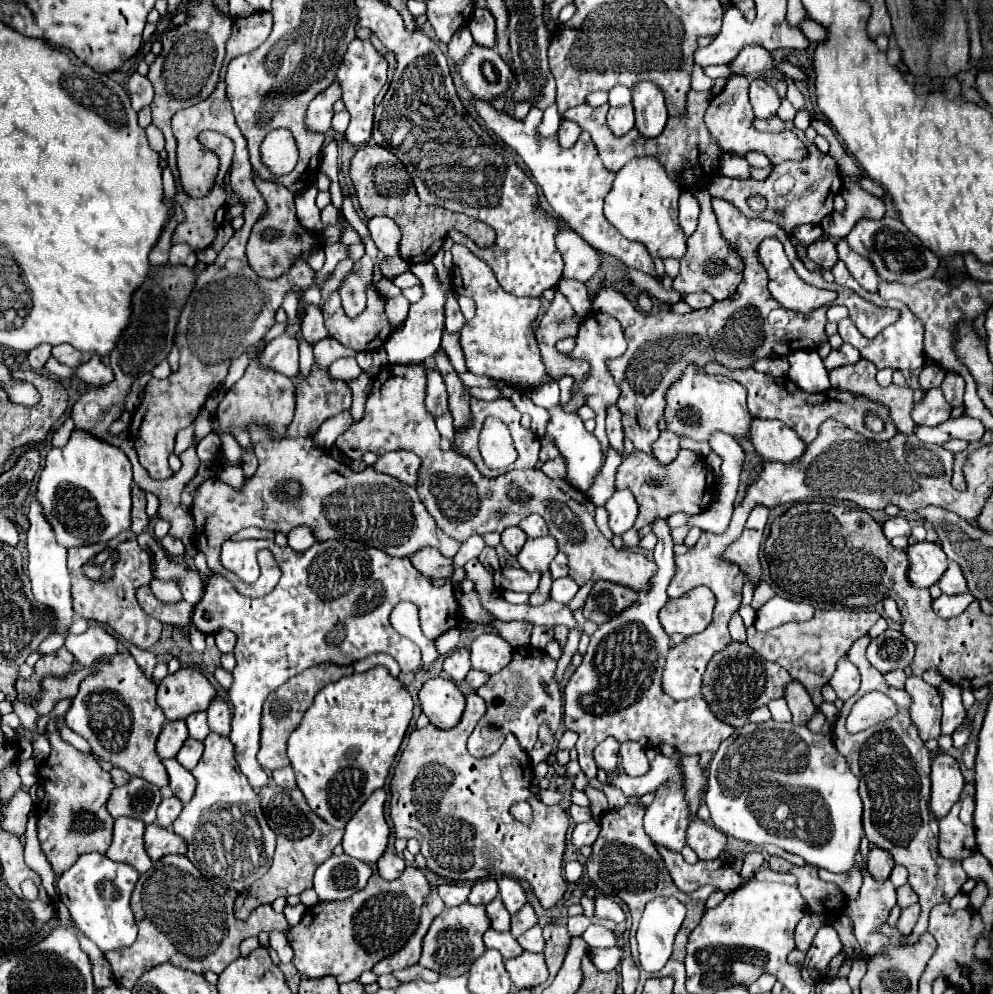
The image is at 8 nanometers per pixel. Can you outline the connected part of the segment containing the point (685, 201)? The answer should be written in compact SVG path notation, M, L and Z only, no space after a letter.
M683 193L679 199L679 223L687 237L697 229L697 217L699 217L699 201L691 193Z

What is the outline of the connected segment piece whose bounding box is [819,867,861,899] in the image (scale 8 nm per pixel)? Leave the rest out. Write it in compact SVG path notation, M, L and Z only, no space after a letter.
M853 867L849 873L843 873L843 875L841 873L835 875L835 873L819 869L819 877L823 881L833 881L847 895L847 899L855 899L855 895L859 893L859 887L861 887L861 873L857 867Z

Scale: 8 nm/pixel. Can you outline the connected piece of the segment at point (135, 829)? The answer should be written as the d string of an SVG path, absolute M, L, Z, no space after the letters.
M131 817L115 819L115 835L111 847L107 849L107 857L111 861L127 863L135 867L139 873L145 873L153 865L153 861L145 851L143 833L145 833L143 821Z

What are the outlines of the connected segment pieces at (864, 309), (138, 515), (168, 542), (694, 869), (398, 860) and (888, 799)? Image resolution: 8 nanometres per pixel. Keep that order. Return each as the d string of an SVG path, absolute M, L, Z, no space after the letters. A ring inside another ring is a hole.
M713 199L713 211L717 215L717 223L719 223L723 239L731 243L731 247L739 253L745 265L743 281L739 283L735 295L731 295L725 301L713 303L707 309L691 311L687 315L677 315L673 311L659 311L657 315L643 315L615 287L599 287L593 299L595 311L607 311L621 323L625 339L629 343L627 351L619 359L611 359L611 375L621 389L621 397L617 405L623 413L625 435L633 441L637 449L641 449L647 455L653 455L651 445L659 439L657 421L663 415L665 393L685 373L689 365L705 367L707 363L719 363L727 369L747 369L759 359L767 359L771 355L789 355L789 353L803 351L803 349L819 349L821 345L829 341L825 333L825 325L827 325L825 307L809 315L785 311L783 321L769 321L771 313L781 309L781 305L771 297L767 289L767 271L763 263L759 261L759 243L763 239L775 237L783 243L789 261L793 263L797 275L805 283L813 287L837 291L839 297L835 303L845 305L849 309L853 323L865 337L875 337L881 329L885 329L897 319L897 311L879 309L873 303L861 299L855 291L847 287L839 287L837 283L827 283L819 273L807 271L805 265L799 261L791 239L785 235L781 227L775 227L775 223L769 223L763 219L747 219L739 209L731 207L731 203L723 199Z
M133 485L133 513L131 513L131 531L141 533L149 527L149 517L145 513L145 491Z
M167 535L167 537L163 537L159 543L161 543L163 551L165 551L171 559L177 559L177 557L181 557L181 555L183 555L183 549L185 549L185 547L183 547L183 543L181 543L179 539L175 539L175 537L169 537L169 535Z
M659 847L659 851L661 851L661 857L665 859L667 871L671 873L671 879L685 893L691 893L705 883L729 893L743 883L741 875L735 873L731 869L731 865L727 865L721 859L697 861L695 865L689 865L689 863L685 863L685 859L681 855L671 855L671 851L667 851L665 847Z
M385 853L385 855L379 859L379 863L377 863L379 875L381 875L383 879L387 879L387 881L399 879L401 873L403 873L403 869L405 869L405 861L403 861L403 857L399 857L399 855L395 855L395 853Z
M859 637L847 657L851 663L861 667L861 689L845 701L839 719L835 721L835 735L833 743L839 753L845 755L849 767L859 777L859 795L863 801L863 831L867 839L885 849L891 851L895 863L905 865L909 871L909 885L919 895L921 915L913 929L913 933L903 943L915 943L921 933L927 931L927 917L929 911L943 901L949 901L957 891L961 891L961 885L965 883L967 875L961 869L961 861L945 859L937 849L937 817L929 807L929 795L931 795L931 783L929 783L929 767L931 767L931 753L919 739L915 725L911 719L907 719L907 707L909 699L907 693L901 689L893 689L885 683L883 675L867 661L865 649L869 645L871 637ZM881 691L887 697L891 697L897 707L899 715L881 723L879 727L871 727L867 731L861 731L859 735L849 735L845 731L845 717L849 715L851 707L867 693Z

